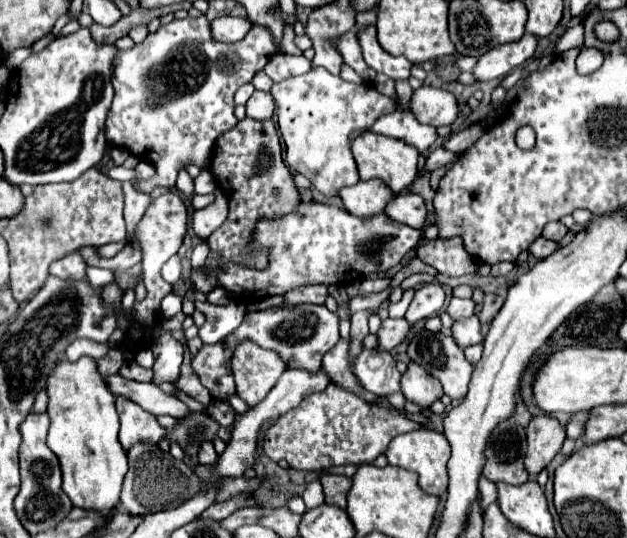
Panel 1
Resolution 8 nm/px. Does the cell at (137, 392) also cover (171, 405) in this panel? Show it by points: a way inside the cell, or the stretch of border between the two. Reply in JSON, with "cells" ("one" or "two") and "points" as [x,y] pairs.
{"cells":"one","points":[[153,407]]}

